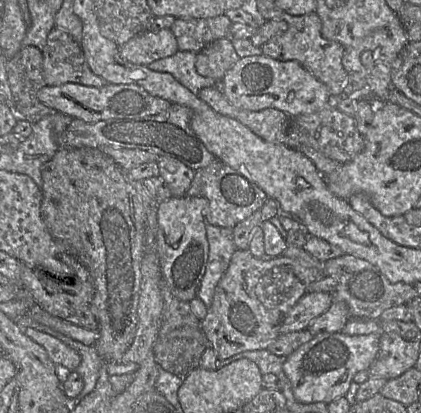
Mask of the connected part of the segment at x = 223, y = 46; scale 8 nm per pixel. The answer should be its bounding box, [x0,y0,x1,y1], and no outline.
[195,41,240,81]

